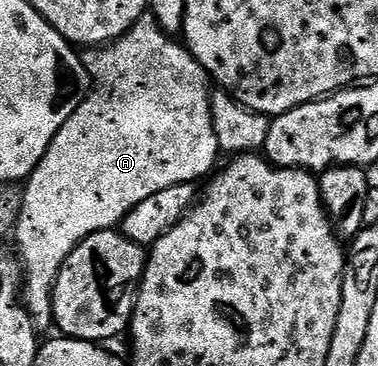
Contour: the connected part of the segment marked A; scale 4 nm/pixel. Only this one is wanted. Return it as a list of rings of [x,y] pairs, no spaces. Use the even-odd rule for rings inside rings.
[[[152,16],[142,17],[119,40],[104,47],[90,48],[84,54],[83,60],[85,70],[89,73],[91,96],[78,109],[75,116],[55,135],[51,147],[47,147],[45,158],[37,164],[36,171],[33,172],[32,177],[24,186],[24,189],[26,188],[25,198],[21,201],[21,214],[17,217],[18,250],[16,249],[16,252],[19,254],[19,260],[23,266],[23,301],[33,318],[34,325],[41,331],[45,331],[48,325],[54,324],[53,288],[57,282],[57,276],[67,259],[67,255],[71,255],[71,251],[75,251],[75,247],[79,247],[79,243],[83,243],[83,239],[87,239],[92,233],[98,233],[104,229],[117,229],[124,221],[125,216],[135,207],[139,207],[139,203],[143,203],[143,199],[151,199],[151,195],[159,195],[159,191],[167,191],[167,187],[197,183],[200,182],[200,177],[206,176],[205,178],[208,178],[214,172],[213,164],[216,163],[217,157],[219,158],[221,153],[221,148],[217,142],[217,132],[213,126],[213,103],[211,88],[209,89],[209,85],[211,86],[209,72],[193,58],[193,54],[180,40],[174,39],[160,25],[156,24]]]

